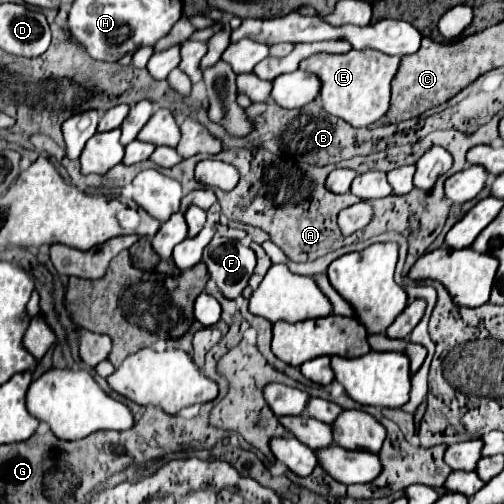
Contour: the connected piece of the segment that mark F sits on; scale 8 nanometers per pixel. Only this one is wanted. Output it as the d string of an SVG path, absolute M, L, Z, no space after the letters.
M214 236L208 248L204 248L202 262L206 262L210 278L216 280L222 294L230 300L242 296L256 268L256 256L252 248L222 236Z

